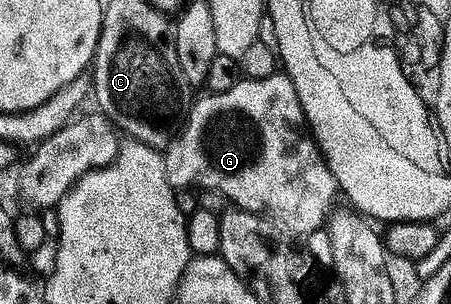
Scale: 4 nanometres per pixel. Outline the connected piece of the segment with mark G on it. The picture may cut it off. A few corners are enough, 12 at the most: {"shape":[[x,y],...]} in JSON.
{"shape":[[285,74],[190,105],[172,188],[296,237],[341,196]]}

